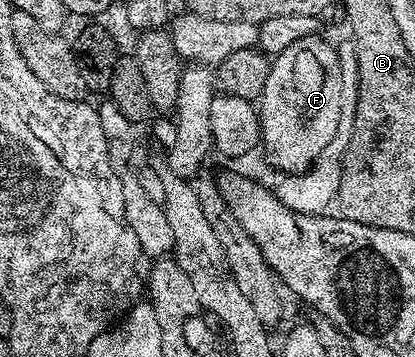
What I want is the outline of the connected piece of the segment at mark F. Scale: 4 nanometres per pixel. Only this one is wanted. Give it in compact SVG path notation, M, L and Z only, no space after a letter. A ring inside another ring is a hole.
M321 36L304 38L291 44L282 54L272 59L267 76L267 84L259 99L259 117L261 120L261 142L270 161L288 174L304 174L323 152L339 128L339 116L343 104L343 88L347 78L341 71L341 58L337 50Z

